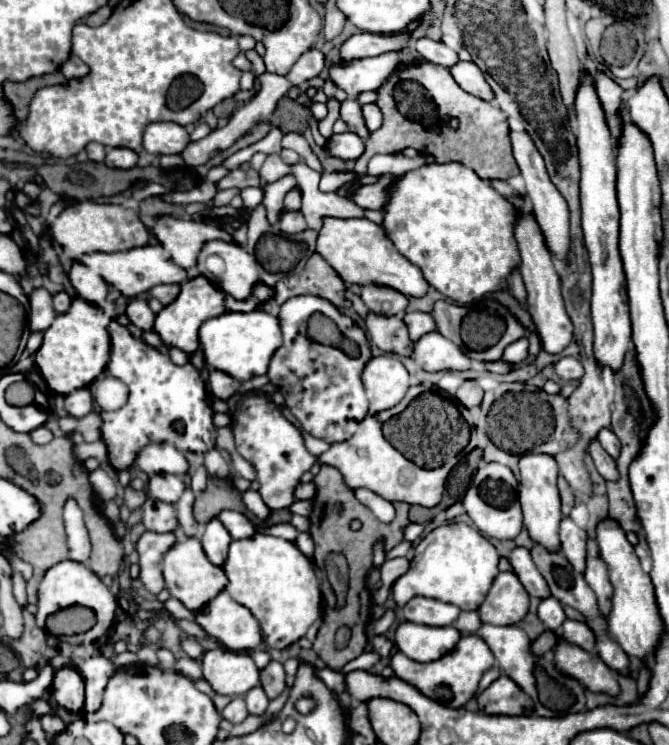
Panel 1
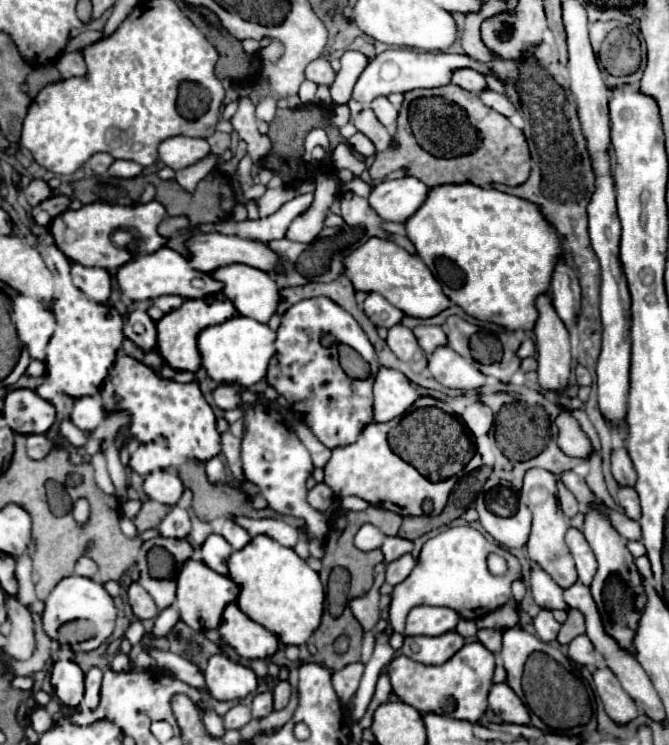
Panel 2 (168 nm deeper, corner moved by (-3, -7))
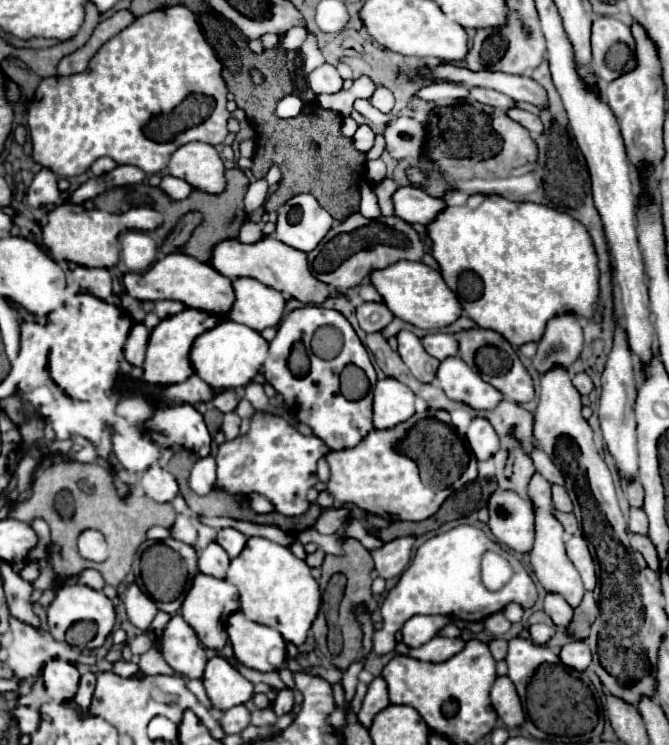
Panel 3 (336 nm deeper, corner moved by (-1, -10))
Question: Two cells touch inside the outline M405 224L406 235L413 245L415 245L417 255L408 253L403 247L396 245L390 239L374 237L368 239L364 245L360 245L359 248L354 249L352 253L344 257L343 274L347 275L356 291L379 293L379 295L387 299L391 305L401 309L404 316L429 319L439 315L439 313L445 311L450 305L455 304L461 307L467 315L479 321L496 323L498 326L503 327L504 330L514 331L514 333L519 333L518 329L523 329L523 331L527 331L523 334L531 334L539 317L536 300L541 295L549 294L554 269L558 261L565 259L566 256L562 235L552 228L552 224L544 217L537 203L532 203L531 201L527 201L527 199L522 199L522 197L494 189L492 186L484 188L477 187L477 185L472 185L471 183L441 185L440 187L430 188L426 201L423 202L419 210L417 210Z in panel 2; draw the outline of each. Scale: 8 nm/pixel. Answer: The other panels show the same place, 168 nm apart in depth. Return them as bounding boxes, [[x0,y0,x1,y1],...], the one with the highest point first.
[[405,183,566,334],[343,237,452,319]]

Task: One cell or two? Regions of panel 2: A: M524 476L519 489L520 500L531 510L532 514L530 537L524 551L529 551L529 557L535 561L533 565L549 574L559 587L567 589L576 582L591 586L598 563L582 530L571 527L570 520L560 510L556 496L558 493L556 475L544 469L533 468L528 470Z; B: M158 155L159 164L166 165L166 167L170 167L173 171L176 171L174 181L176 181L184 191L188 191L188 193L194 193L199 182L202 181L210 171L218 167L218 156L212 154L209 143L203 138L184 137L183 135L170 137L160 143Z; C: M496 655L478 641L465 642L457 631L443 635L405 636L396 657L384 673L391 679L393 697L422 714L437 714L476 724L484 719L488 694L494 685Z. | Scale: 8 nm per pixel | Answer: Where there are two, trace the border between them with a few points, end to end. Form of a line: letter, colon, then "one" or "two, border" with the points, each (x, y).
A: two, border (570, 526), (563, 538), (574, 561), (578, 581)
B: two, border (211, 154), (200, 158), (193, 164), (180, 168), (176, 172)
C: two, border (466, 644), (463, 644), (440, 664), (425, 664), (398, 653)

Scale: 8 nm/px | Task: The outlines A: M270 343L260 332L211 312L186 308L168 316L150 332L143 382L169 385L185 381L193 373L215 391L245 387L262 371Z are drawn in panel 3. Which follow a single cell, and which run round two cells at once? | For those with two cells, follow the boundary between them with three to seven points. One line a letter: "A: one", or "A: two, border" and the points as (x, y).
A: two, border (222, 317), (213, 327), (205, 330), (192, 342), (189, 357), (194, 372)

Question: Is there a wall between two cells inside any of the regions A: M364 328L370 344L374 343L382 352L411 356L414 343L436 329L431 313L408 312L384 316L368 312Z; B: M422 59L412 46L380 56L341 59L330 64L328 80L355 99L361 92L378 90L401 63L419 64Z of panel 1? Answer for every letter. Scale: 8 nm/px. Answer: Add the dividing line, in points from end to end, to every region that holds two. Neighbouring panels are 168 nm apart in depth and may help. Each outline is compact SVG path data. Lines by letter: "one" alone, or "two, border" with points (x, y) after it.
A: two, border (404, 314), (402, 320), (408, 337), (413, 343)
B: one

